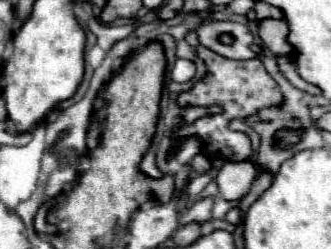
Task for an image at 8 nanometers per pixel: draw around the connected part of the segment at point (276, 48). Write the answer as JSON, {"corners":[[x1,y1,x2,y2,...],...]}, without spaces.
{"corners":[[263,19,259,21,259,29,257,29,263,45,273,53,273,55,289,55,293,53,293,45,287,41,289,29,285,21,277,21,277,19]]}

